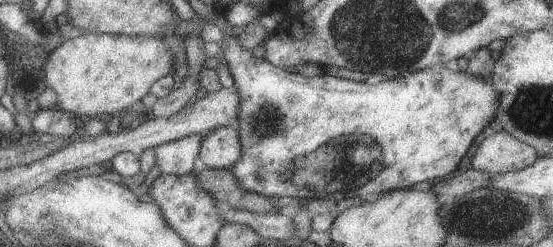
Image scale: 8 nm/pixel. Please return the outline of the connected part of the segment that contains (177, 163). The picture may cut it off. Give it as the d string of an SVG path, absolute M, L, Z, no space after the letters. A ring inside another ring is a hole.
M191 135L170 143L165 143L153 149L156 165L168 175L188 175L200 166L204 135Z

